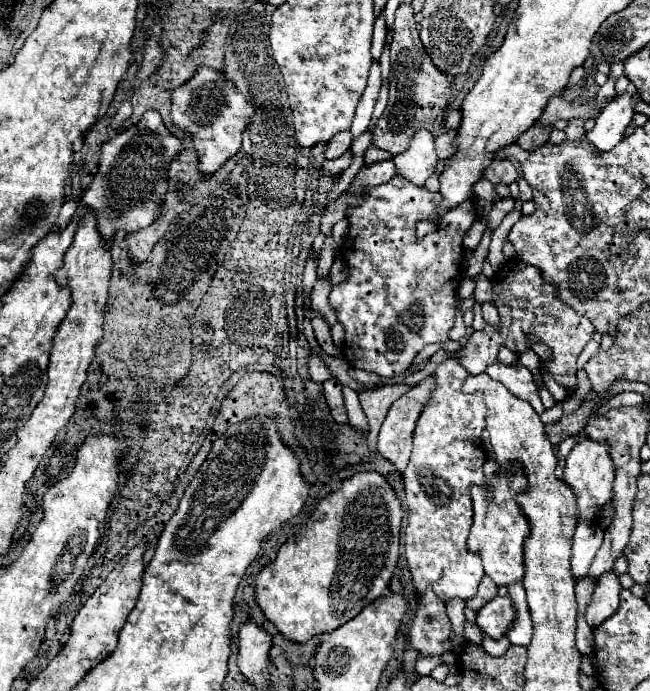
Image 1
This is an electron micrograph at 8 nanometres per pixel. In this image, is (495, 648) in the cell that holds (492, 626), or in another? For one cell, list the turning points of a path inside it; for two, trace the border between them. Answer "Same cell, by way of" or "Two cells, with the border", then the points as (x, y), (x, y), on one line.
Two cells, with the border (483, 636), (487, 636), (489, 640), (494, 641), (500, 640), (502, 639), (502, 637), (507, 636)

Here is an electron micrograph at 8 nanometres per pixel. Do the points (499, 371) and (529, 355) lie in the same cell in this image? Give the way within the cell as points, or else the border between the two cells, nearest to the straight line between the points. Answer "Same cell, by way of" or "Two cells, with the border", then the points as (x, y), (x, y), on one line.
Two cells, with the border (519, 362), (522, 363), (522, 365), (524, 365), (525, 367), (527, 367), (527, 369), (530, 369), (534, 381), (539, 384)

